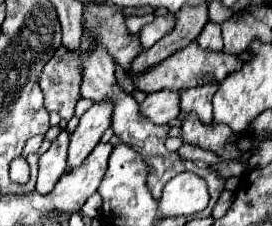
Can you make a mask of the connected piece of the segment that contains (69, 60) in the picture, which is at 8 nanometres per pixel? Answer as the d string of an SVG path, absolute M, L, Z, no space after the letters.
M63 47L51 57L41 73L41 91L45 95L45 109L57 111L63 121L69 121L75 103L81 99L81 53L69 53Z

